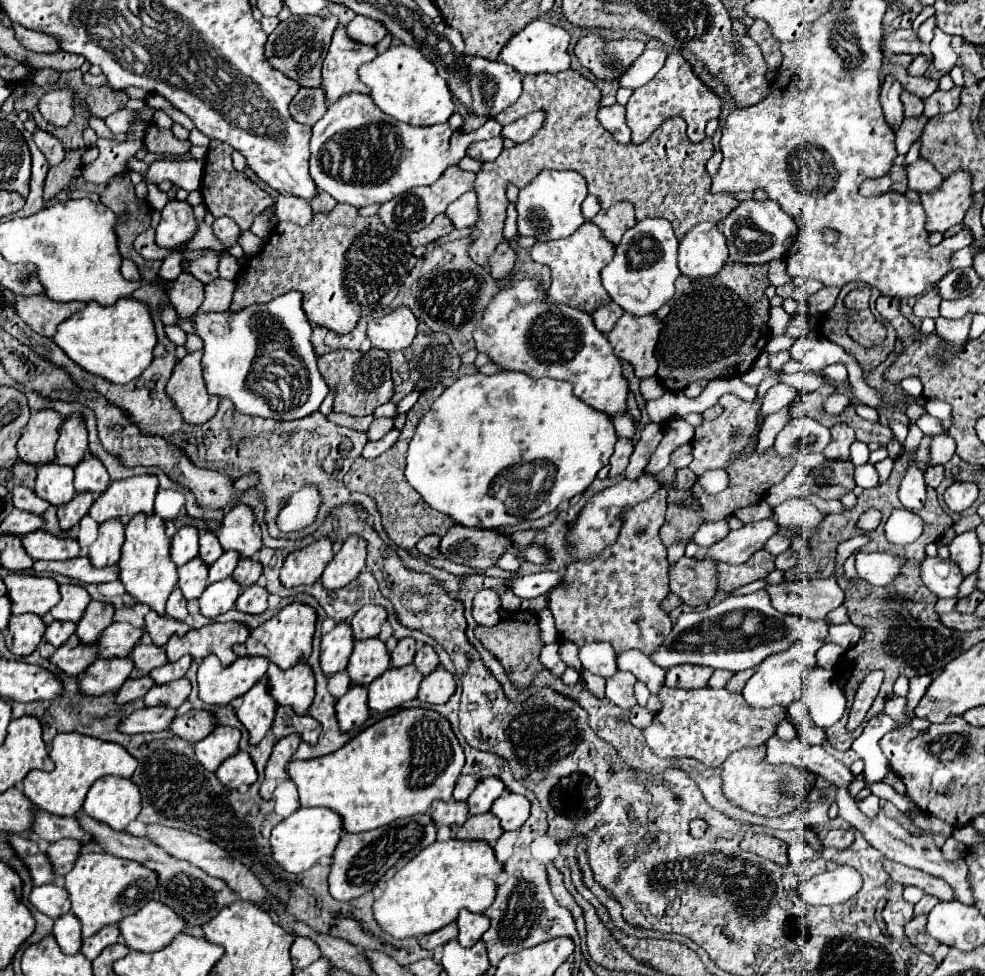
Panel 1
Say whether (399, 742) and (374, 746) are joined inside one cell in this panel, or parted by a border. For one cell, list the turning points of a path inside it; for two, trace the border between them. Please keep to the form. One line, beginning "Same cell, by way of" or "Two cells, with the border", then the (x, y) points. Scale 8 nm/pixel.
Same cell, by way of (387, 741)

